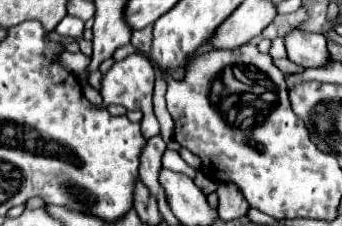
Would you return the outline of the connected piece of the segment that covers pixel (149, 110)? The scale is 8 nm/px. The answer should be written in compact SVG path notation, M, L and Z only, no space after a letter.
M133 53L129 57L125 57L123 61L115 61L111 71L105 73L103 81L101 81L101 97L103 97L105 105L117 103L129 111L141 111L143 113L143 119L141 119L143 137L153 137L159 133L159 121L153 113L153 103L151 103L153 81L155 81L155 71L153 71L151 63L139 53Z

